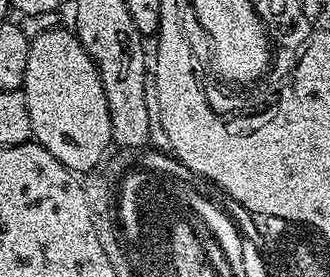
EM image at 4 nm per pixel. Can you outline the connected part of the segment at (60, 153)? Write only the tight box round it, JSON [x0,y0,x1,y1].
[23,29,113,173]

